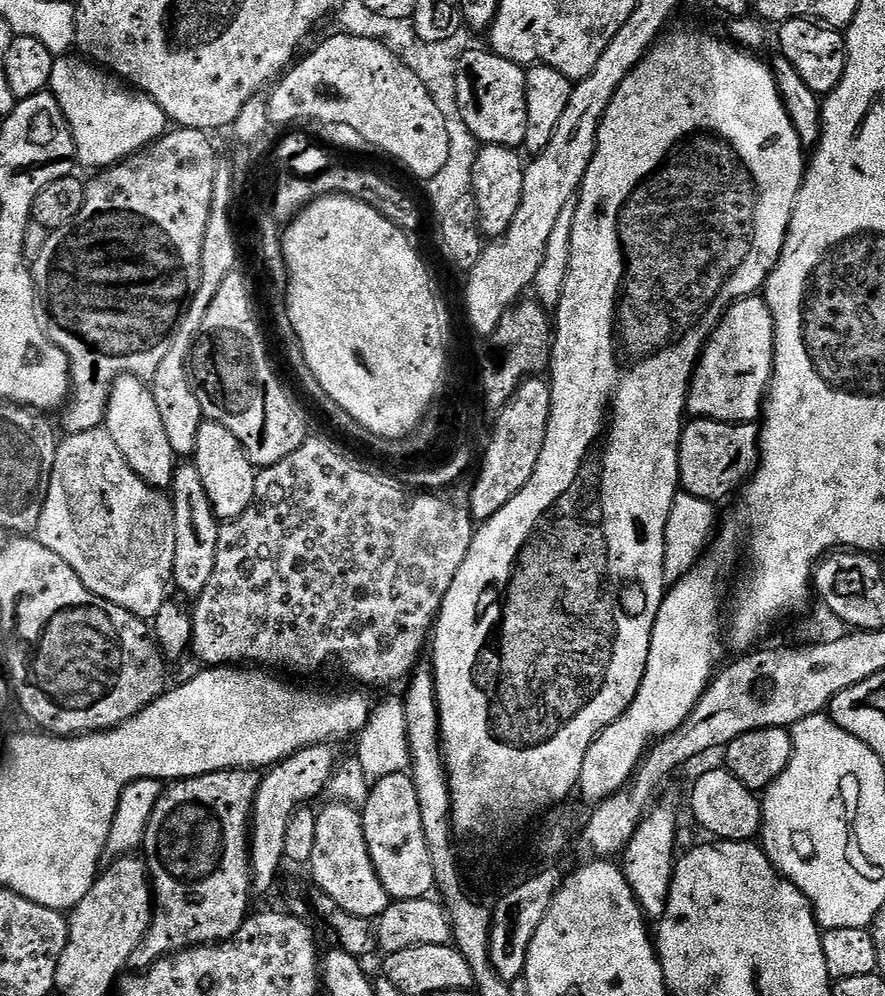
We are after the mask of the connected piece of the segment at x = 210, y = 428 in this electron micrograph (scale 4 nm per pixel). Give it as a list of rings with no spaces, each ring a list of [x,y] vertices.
[[[204,423],[198,432],[198,446],[194,463],[202,478],[202,485],[209,495],[216,518],[220,522],[225,520],[239,521],[257,503],[256,475],[258,469],[246,454],[242,442],[226,430],[226,426]]]

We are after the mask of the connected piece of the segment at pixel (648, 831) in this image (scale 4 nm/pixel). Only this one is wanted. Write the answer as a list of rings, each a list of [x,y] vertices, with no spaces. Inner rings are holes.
[[[657,803],[641,820],[634,838],[630,838],[628,847],[622,853],[624,877],[630,882],[640,909],[649,921],[659,922],[664,919],[664,911],[668,909],[668,895],[672,892],[672,878],[676,871],[678,851],[676,852],[676,808],[672,804]]]

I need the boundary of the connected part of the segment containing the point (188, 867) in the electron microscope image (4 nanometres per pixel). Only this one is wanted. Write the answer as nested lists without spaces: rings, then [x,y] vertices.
[[[229,770],[212,772],[208,776],[195,776],[189,780],[177,780],[161,791],[142,845],[142,856],[146,861],[156,905],[148,935],[130,961],[133,969],[147,970],[173,954],[190,948],[219,944],[239,936],[240,928],[250,915],[248,903],[254,897],[250,825],[261,781],[259,771]]]

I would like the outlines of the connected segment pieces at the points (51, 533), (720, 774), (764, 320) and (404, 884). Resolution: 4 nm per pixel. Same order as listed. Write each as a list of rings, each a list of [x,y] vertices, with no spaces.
[[[98,427],[89,432],[79,432],[73,436],[65,435],[59,441],[54,470],[50,478],[50,490],[46,498],[46,506],[42,512],[42,522],[36,527],[35,535],[42,542],[42,546],[46,546],[46,550],[54,550],[54,554],[58,554],[58,558],[62,558],[62,562],[69,564],[78,574],[78,578],[82,578],[84,585],[108,604],[122,606],[130,614],[140,617],[141,620],[152,622],[163,610],[164,604],[169,603],[168,586],[170,588],[173,583],[172,571],[175,568],[175,510],[173,501],[161,489],[151,488],[143,478],[134,474],[134,470],[122,454],[122,450],[118,450],[115,435],[111,431]]]
[[[723,767],[704,772],[692,788],[692,812],[696,820],[720,842],[752,842],[761,835],[764,823],[762,800]]]
[[[760,294],[746,296],[736,301],[725,312],[724,319],[720,321],[720,325],[705,344],[704,351],[700,353],[700,363],[696,365],[696,372],[692,376],[686,408],[693,417],[702,420],[721,420],[727,424],[751,424],[761,419],[768,385],[772,382],[772,367],[776,357],[775,325],[770,314],[770,306]]]
[[[407,771],[390,774],[375,781],[369,798],[362,807],[364,817],[364,833],[368,842],[368,852],[372,855],[372,861],[376,866],[376,872],[380,875],[393,901],[398,900],[423,900],[433,895],[436,887],[434,876],[434,861],[430,858],[430,846],[426,840],[426,830],[422,824],[422,806],[418,798],[416,783],[412,781]]]

